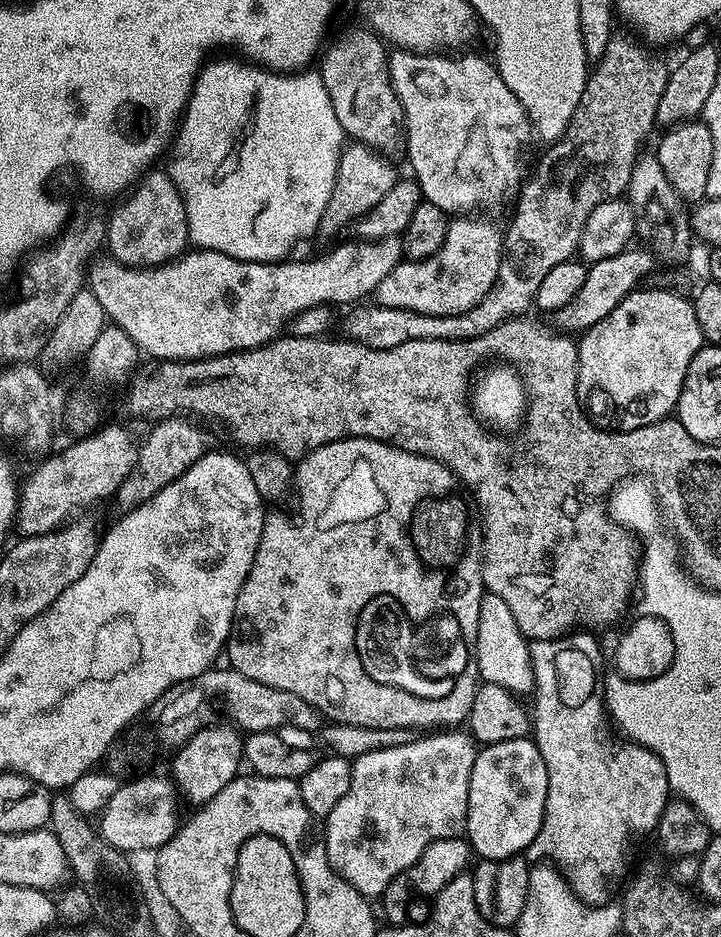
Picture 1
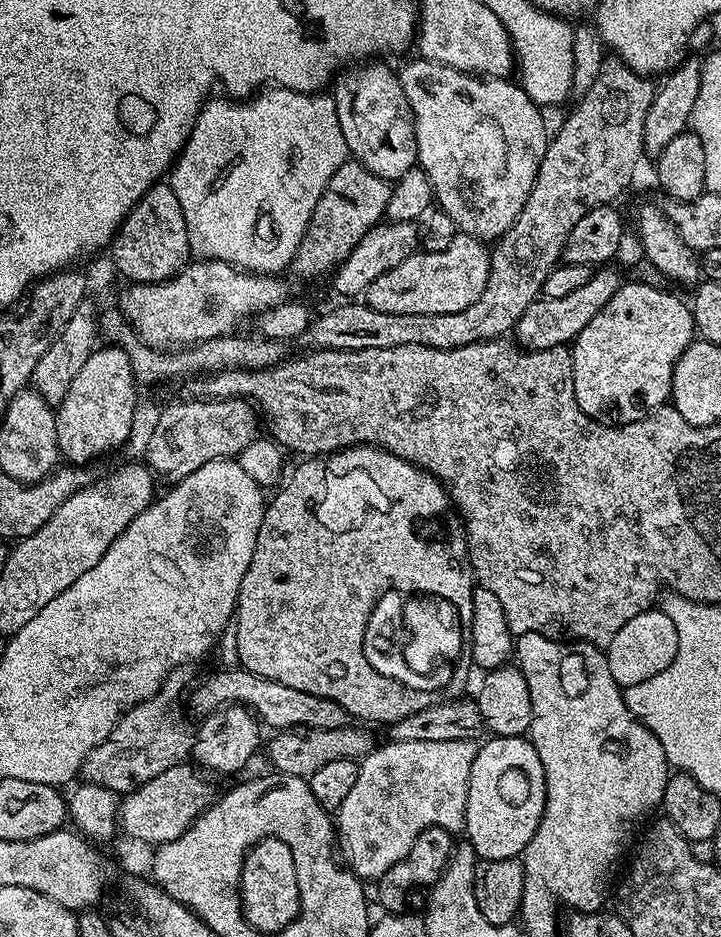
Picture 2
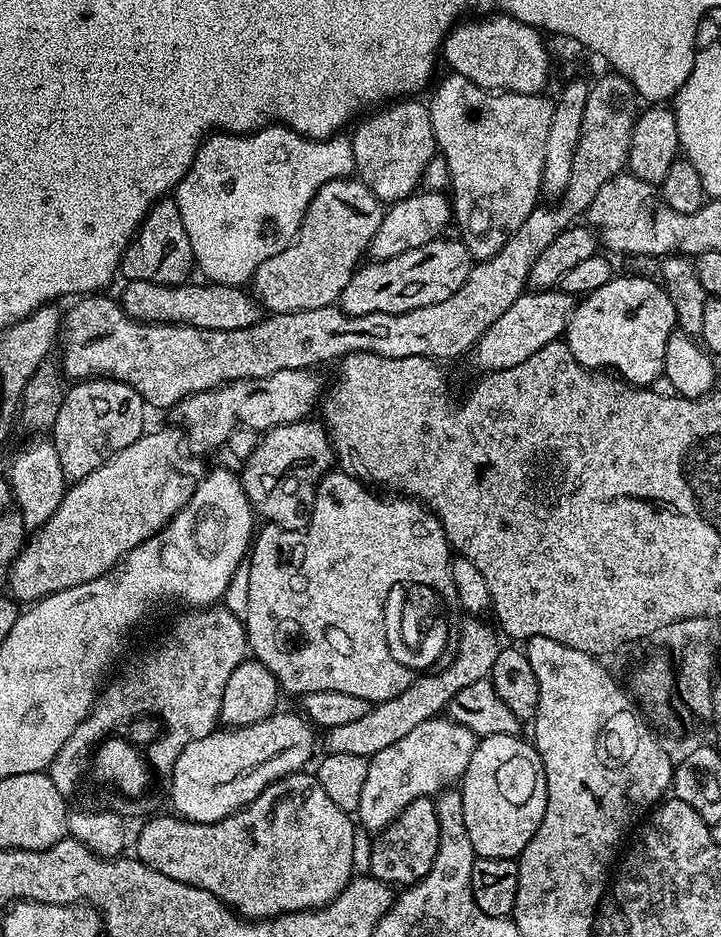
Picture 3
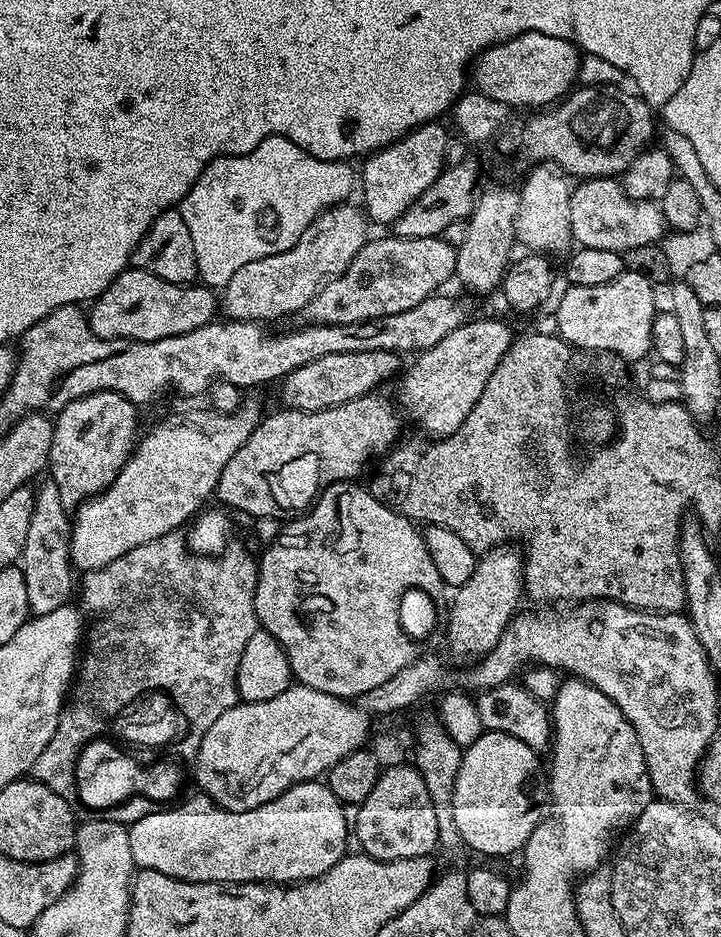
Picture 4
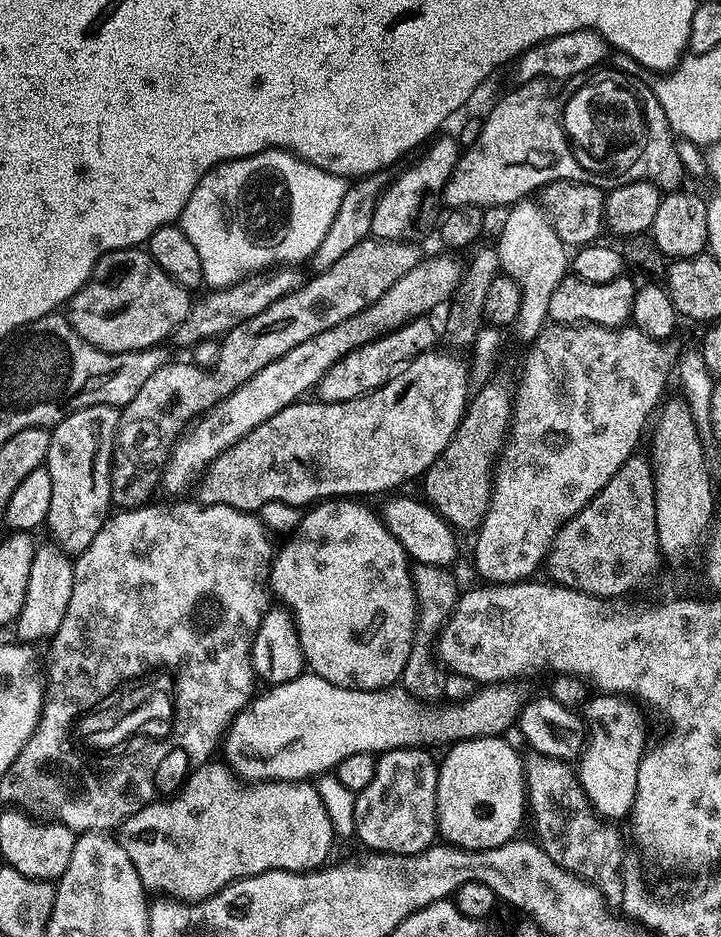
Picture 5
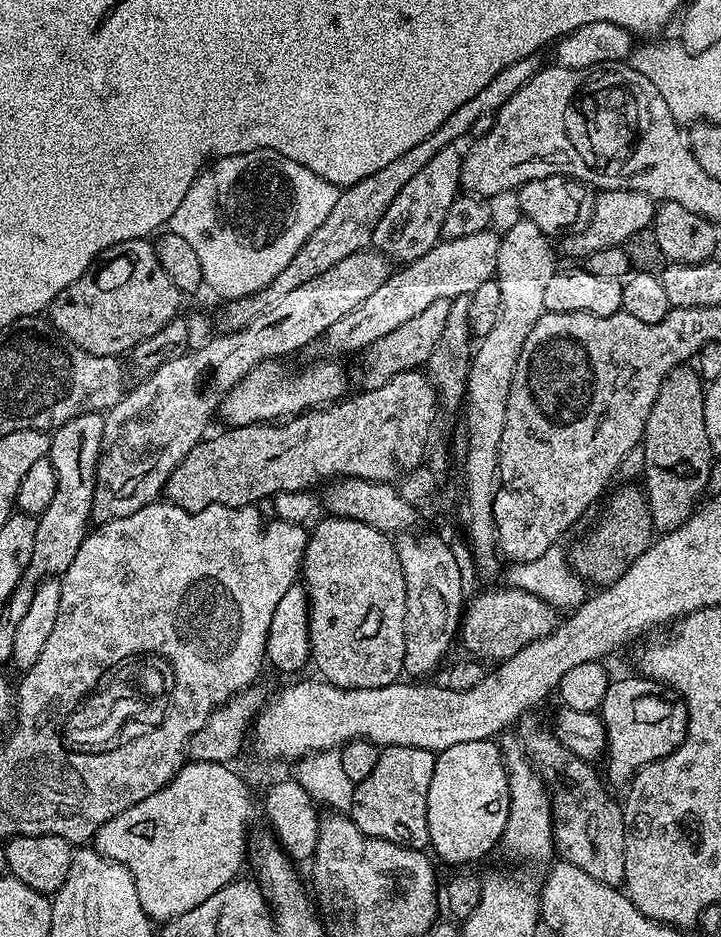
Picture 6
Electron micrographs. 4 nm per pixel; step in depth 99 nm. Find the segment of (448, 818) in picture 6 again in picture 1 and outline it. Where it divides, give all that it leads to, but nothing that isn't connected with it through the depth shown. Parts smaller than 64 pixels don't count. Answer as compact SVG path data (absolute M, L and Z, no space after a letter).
M514 738L510 742L483 745L474 758L474 770L470 770L468 791L468 827L466 839L477 857L485 860L505 860L527 853L530 842L538 834L544 821L544 807L548 793L546 762L538 750L535 739Z

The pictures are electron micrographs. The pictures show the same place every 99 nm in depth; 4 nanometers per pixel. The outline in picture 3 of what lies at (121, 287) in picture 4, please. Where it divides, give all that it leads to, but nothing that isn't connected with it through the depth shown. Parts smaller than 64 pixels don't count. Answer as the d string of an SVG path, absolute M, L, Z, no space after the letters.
M130 280L123 285L124 293L118 296L118 303L126 315L145 324L185 324L206 330L242 330L262 319L260 305L243 287L211 282L192 283L155 284Z

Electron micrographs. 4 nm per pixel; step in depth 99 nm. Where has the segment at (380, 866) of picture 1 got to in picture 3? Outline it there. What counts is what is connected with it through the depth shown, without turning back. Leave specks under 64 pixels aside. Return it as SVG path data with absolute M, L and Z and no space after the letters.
M433 718L410 730L406 738L398 738L394 746L378 750L369 759L362 800L355 813L359 827L365 833L379 834L396 821L410 802L424 796L435 797L455 785L463 777L466 766L470 766L477 743L478 737L466 726L447 718Z

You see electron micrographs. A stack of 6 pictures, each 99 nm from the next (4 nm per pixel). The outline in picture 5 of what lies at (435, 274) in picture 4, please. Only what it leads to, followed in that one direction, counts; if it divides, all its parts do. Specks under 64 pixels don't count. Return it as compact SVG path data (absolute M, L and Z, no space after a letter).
M369 238L358 242L354 250L342 254L334 266L317 271L313 280L305 279L300 287L290 294L278 298L262 314L254 314L246 322L234 326L234 330L225 332L219 341L220 353L216 356L216 369L213 372L203 372L192 364L164 364L150 378L130 402L123 405L120 413L120 425L116 435L116 449L112 455L112 503L117 509L127 510L139 508L145 503L144 500L152 492L152 487L159 485L162 480L162 469L168 463L168 453L172 451L172 445L178 437L195 421L204 415L209 408L213 408L219 400L225 400L238 386L245 384L262 366L270 366L286 350L294 350L301 342L307 342L314 338L314 334L322 334L322 330L330 330L330 326L338 326L338 322L346 322L348 318L354 318L356 314L366 310L370 305L378 302L380 298L392 286L398 282L404 274L410 274L420 264L422 253L414 245L408 244L407 239L402 240L378 240Z

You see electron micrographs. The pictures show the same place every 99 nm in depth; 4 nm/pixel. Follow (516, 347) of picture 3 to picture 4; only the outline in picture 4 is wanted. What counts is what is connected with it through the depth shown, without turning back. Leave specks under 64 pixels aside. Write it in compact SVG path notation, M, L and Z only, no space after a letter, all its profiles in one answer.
M469 319L458 330L446 334L438 346L430 346L425 352L419 353L412 364L412 369L408 373L403 373L404 381L400 384L400 400L404 403L404 412L421 428L423 435L428 438L439 438L454 434L462 422L466 422L466 414L474 410L474 402L482 398L482 390L494 374L498 362L510 350L514 332L511 332L500 320L472 320Z

